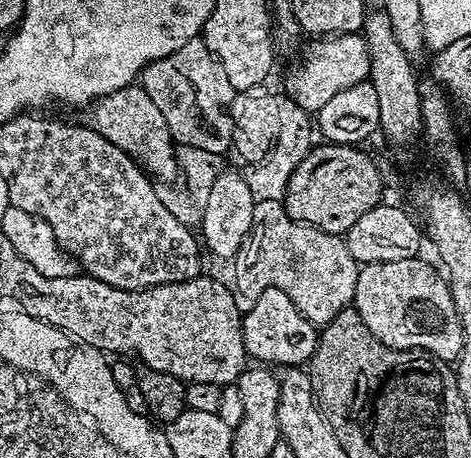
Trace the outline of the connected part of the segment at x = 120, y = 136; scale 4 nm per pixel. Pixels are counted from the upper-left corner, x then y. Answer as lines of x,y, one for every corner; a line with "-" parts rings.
143,86
123,87
109,95
102,95
91,104
90,110
92,130
125,151
153,180
172,179
178,175
177,148
166,125
166,117
162,117
158,105
150,101

